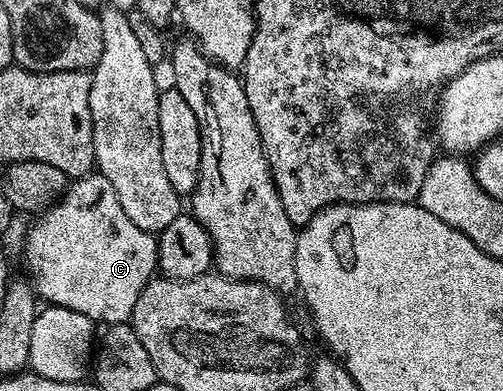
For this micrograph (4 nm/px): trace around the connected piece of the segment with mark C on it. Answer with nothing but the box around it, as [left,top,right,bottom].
[24,171,157,323]

